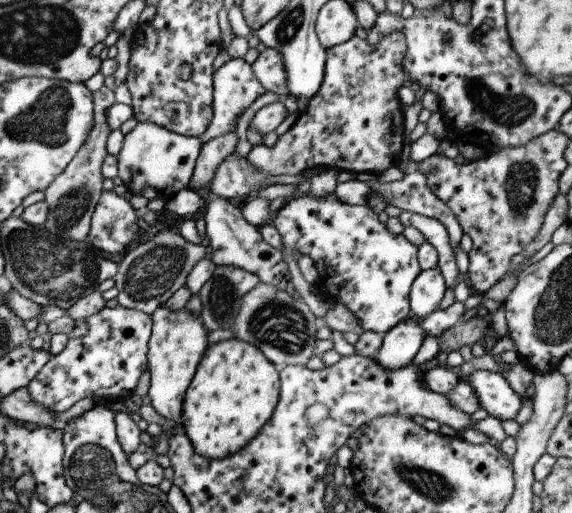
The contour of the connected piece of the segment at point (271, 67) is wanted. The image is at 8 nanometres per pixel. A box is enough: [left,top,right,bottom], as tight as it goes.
[250,47,287,99]

